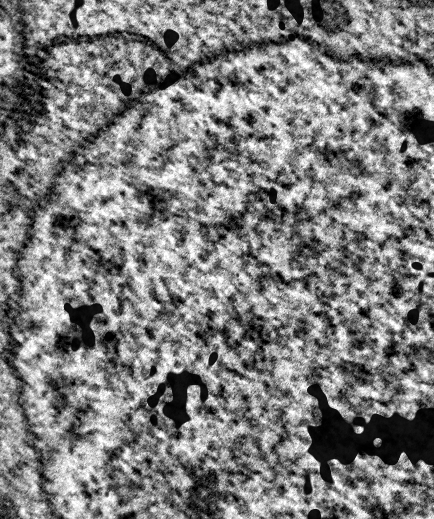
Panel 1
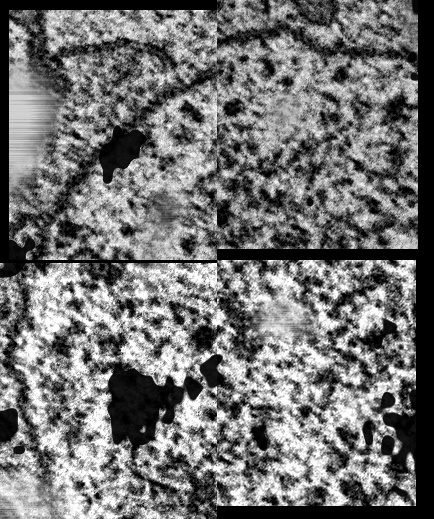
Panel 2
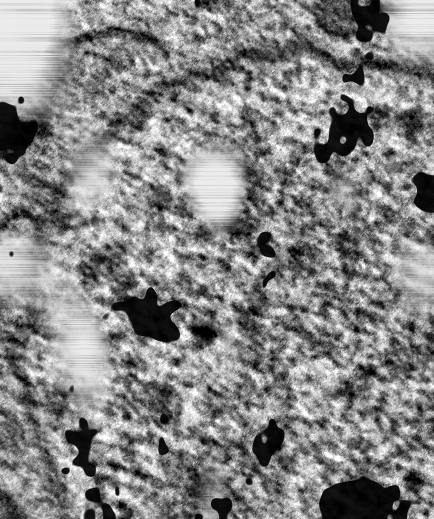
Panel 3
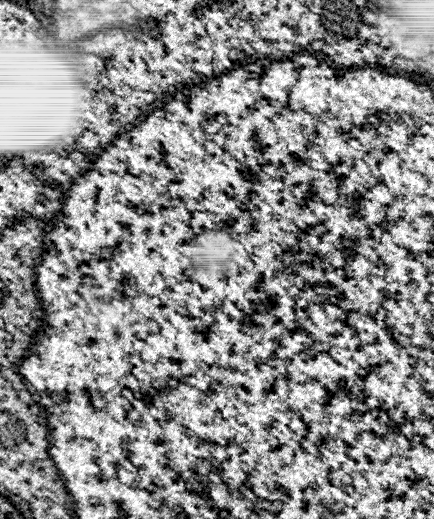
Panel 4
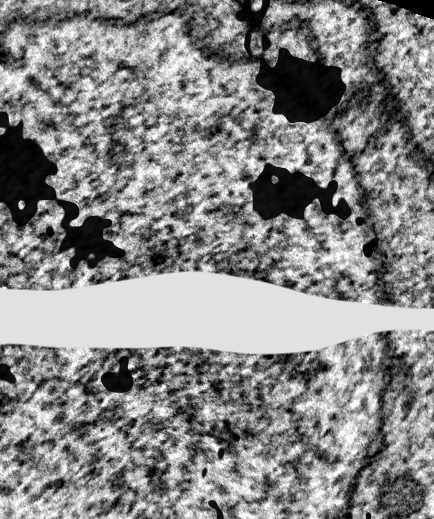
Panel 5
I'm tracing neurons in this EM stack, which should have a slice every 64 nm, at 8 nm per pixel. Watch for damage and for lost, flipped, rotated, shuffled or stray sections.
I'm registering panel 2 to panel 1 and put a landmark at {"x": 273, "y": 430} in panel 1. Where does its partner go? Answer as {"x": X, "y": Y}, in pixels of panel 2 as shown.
{"x": 255, "y": 416}

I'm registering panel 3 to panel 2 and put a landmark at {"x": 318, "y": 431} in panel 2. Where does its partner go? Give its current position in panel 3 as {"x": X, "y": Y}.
{"x": 336, "y": 445}

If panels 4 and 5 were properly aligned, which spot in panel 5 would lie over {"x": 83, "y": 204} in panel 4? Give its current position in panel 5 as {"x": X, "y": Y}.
{"x": 314, "y": 129}

